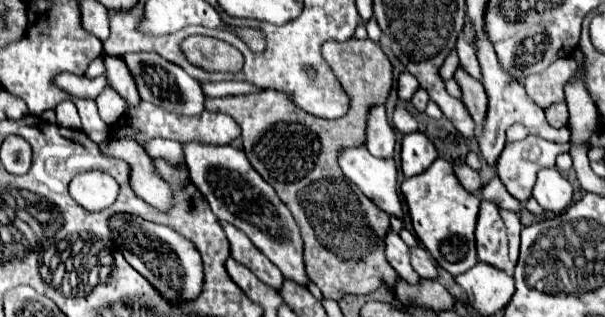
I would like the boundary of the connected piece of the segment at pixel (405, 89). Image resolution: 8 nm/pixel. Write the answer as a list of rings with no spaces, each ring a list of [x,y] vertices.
[[[403,73],[401,77],[399,77],[399,85],[397,85],[397,93],[399,93],[399,99],[403,99],[403,101],[411,101],[411,97],[413,97],[413,93],[419,89],[419,81],[411,75],[411,73]]]

